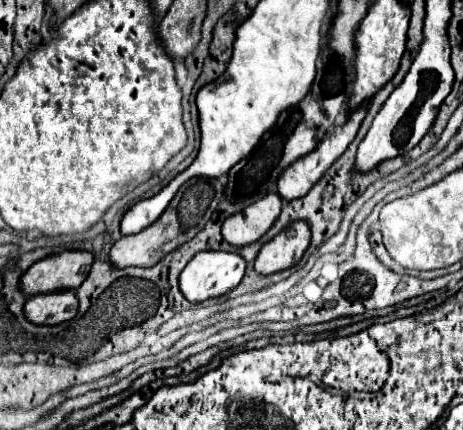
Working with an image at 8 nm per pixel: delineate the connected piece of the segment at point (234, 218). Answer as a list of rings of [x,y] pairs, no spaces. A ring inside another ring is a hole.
[[[276,192],[264,194],[260,200],[228,216],[222,224],[222,236],[232,246],[246,246],[256,242],[278,218],[282,198]]]

